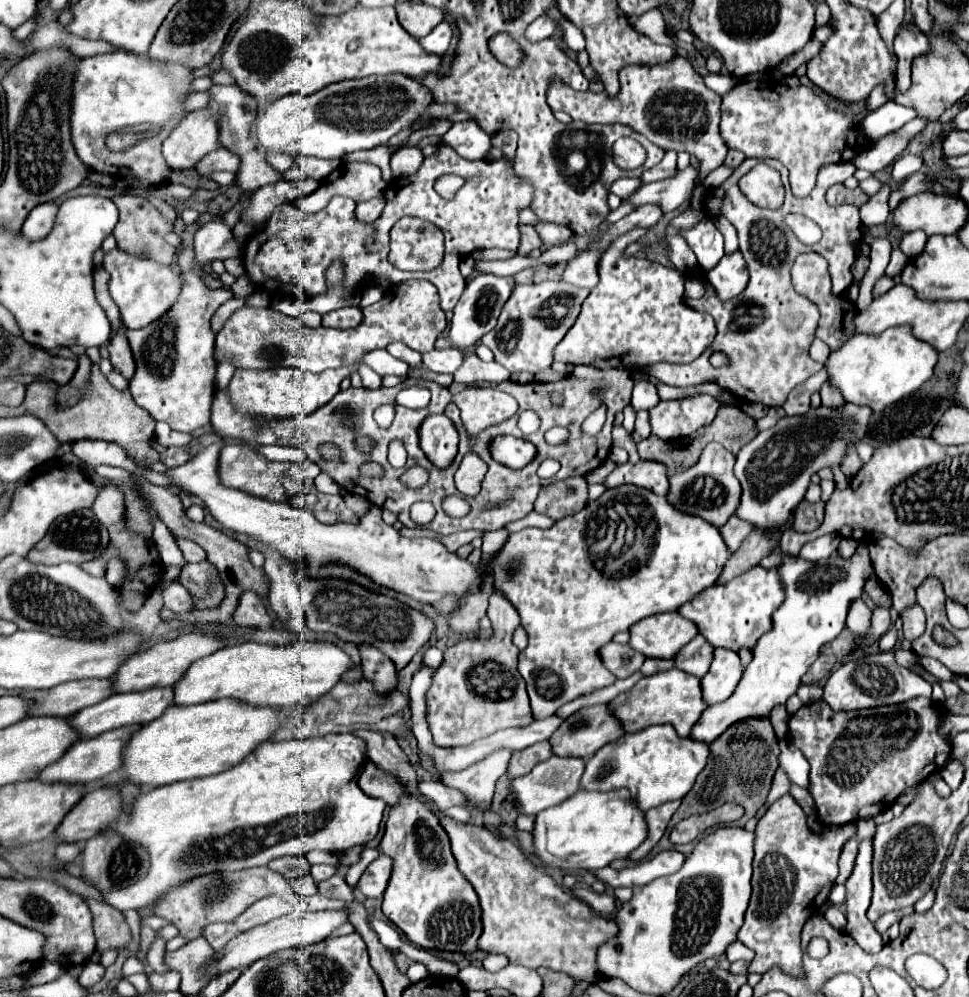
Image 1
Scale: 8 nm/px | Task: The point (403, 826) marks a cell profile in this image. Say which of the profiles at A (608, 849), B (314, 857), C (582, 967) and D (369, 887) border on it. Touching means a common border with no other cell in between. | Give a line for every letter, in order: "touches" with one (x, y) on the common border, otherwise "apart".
A: apart
B: apart
C: touches (454, 858)
D: touches (390, 873)

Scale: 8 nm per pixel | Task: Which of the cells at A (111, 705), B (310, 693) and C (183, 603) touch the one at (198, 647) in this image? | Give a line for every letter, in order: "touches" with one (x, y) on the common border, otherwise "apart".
A: touches (142, 690)
B: touches (197, 660)
C: apart

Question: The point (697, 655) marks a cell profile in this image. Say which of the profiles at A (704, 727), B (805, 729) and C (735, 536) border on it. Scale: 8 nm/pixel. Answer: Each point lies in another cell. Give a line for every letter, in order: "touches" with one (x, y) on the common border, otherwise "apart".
A: apart
B: apart
C: apart

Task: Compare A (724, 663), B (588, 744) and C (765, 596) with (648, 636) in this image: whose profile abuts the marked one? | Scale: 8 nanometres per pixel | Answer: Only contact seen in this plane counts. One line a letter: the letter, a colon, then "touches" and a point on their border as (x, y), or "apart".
A: apart
B: apart
C: touches (690, 620)

